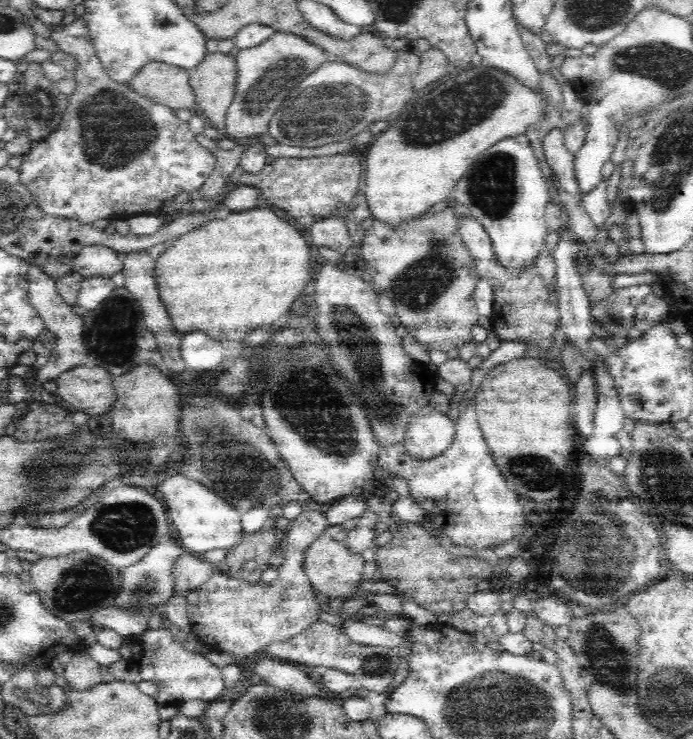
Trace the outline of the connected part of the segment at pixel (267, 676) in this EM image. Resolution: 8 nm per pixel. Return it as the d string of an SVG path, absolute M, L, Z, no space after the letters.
M261 656L259 659L258 663L254 664L252 674L260 675L266 685L290 694L299 694L306 699L324 699L324 694L314 680L306 672L298 670L299 666L268 656Z

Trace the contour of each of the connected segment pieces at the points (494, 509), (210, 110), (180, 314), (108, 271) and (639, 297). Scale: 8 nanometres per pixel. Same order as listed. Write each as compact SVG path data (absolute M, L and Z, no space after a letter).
M520 339L504 341L496 352L492 352L477 369L472 371L470 386L465 392L464 399L459 401L461 415L455 425L454 443L444 454L440 454L440 456L432 458L432 460L413 460L408 456L405 447L390 447L380 451L381 455L377 460L381 466L381 472L384 472L388 477L401 476L406 478L411 496L431 516L435 528L445 532L454 542L467 544L470 548L494 547L494 542L507 541L512 537L512 534L522 536L520 532L522 532L524 516L522 516L520 503L518 503L516 494L512 490L508 490L506 480L498 474L498 470L496 470L496 466L494 466L494 462L490 458L490 452L488 452L488 448L486 448L486 444L482 440L482 434L478 430L478 424L476 424L472 398L478 390L478 386L480 386L480 381L492 366L510 359L526 358L526 354L530 354L532 350L538 350L538 347L536 345L532 347L530 343Z
M220 52L206 54L203 61L190 71L190 86L196 97L196 110L205 120L208 120L208 124L217 129L221 139L224 138L222 134L225 131L226 114L236 94L236 84L238 84L236 80L238 80L236 57Z
M263 205L247 211L231 210L224 218L211 217L200 228L172 241L156 260L154 273L174 328L178 332L202 330L216 340L242 340L254 326L272 324L276 318L288 314L290 306L304 290L309 290L312 282L310 245L304 235L304 229L282 212Z
M88 245L76 253L71 267L85 278L111 277L123 267L123 256L107 246Z
M637 284L622 291L614 291L606 303L590 308L591 314L608 334L626 338L628 328L633 326L635 308L644 298L653 294L652 287L648 284Z

